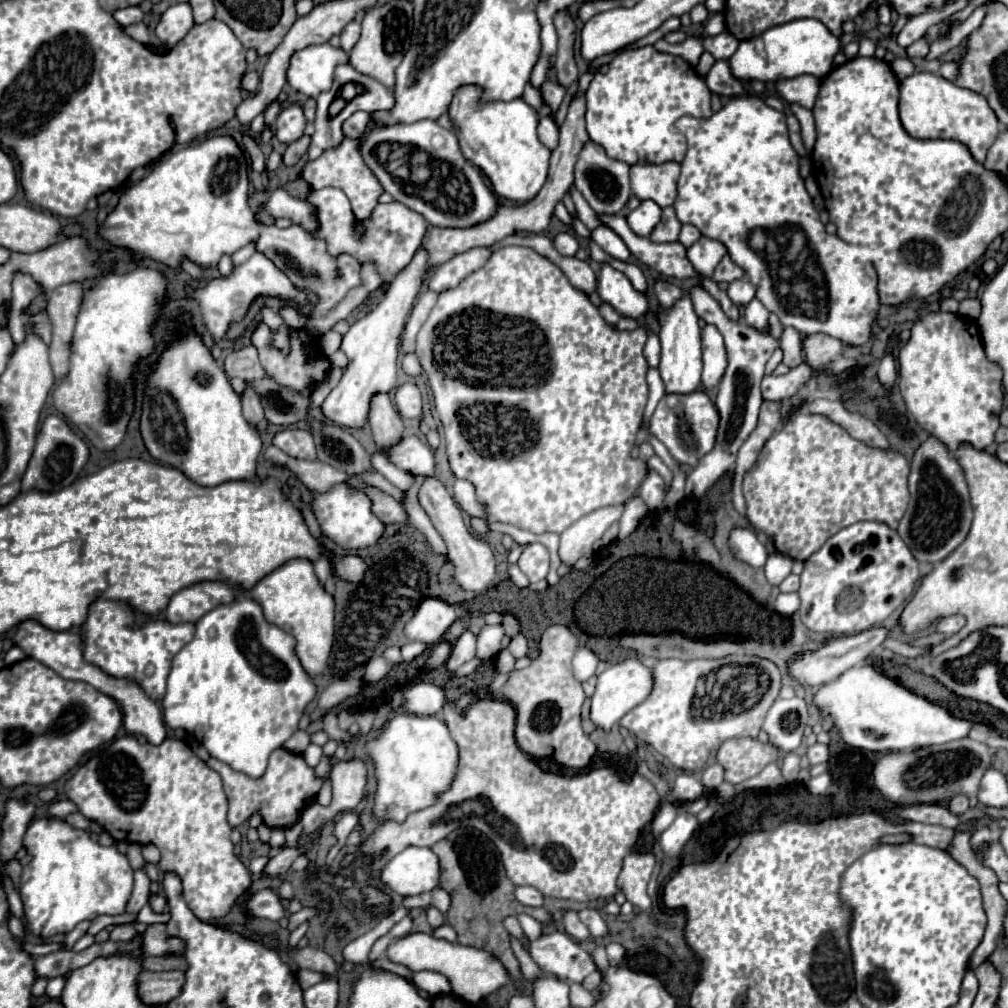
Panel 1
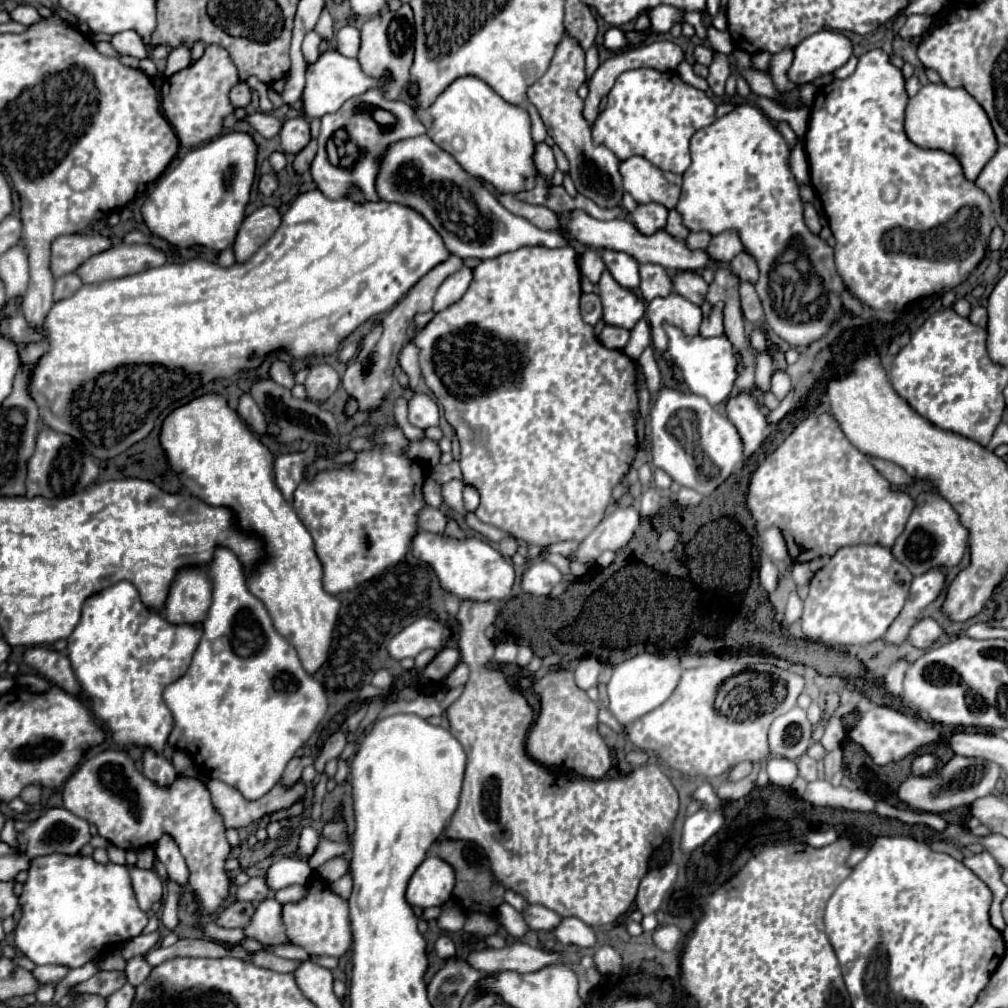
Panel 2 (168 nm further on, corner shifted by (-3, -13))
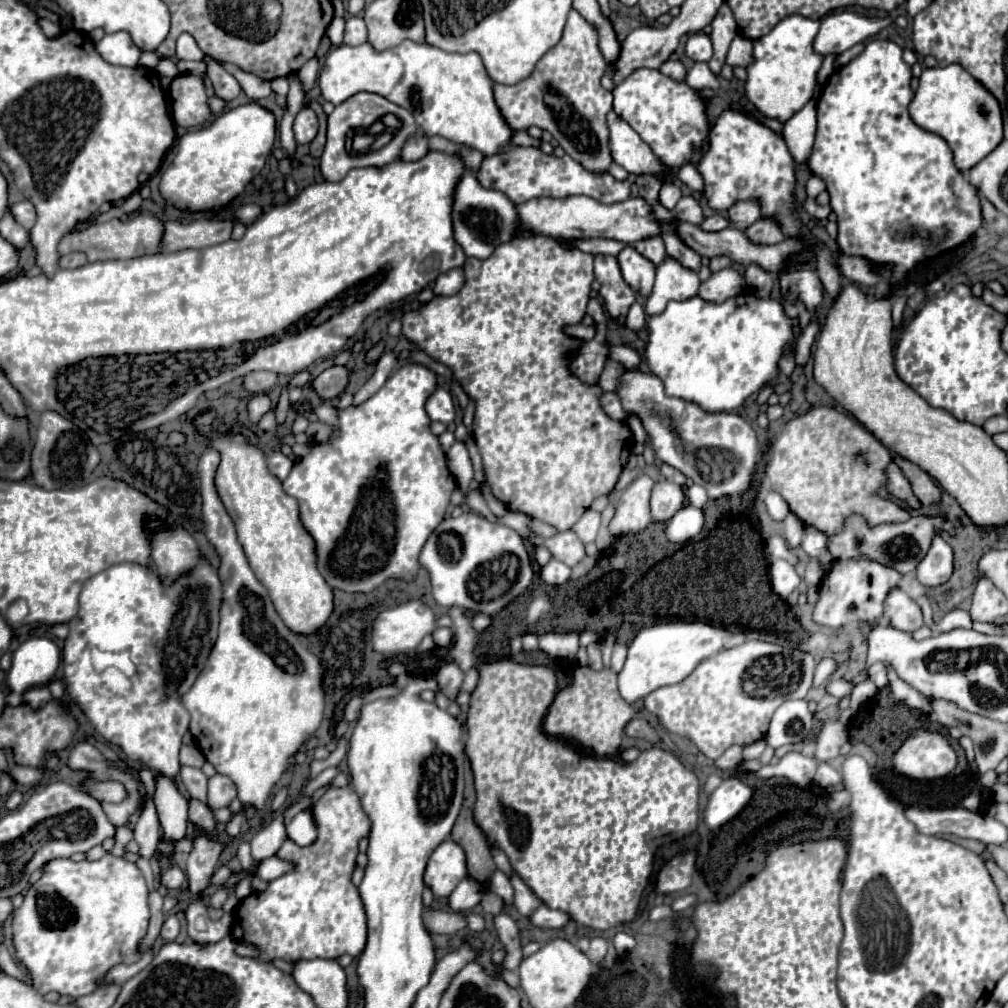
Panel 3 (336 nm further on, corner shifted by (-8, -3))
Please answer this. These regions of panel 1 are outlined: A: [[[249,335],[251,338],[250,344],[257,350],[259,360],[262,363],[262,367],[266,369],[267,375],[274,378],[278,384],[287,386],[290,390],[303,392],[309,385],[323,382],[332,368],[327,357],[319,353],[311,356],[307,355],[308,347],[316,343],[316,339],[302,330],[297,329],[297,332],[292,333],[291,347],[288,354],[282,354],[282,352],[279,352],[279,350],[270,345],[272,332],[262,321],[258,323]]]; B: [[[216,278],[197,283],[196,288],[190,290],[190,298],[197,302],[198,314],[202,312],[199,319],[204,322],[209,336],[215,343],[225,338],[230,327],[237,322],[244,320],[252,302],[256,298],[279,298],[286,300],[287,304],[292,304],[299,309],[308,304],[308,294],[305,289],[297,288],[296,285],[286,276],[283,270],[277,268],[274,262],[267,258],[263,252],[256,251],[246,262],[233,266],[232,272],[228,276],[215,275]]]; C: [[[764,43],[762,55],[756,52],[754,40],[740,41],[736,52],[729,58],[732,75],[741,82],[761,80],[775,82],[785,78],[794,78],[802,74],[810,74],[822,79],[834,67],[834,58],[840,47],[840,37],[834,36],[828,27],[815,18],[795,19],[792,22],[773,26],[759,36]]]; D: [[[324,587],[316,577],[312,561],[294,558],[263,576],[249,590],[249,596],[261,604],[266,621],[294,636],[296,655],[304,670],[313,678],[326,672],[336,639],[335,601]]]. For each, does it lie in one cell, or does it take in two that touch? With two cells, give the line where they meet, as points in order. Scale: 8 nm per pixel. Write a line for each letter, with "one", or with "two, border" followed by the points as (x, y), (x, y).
A: one
B: one
C: one
D: one

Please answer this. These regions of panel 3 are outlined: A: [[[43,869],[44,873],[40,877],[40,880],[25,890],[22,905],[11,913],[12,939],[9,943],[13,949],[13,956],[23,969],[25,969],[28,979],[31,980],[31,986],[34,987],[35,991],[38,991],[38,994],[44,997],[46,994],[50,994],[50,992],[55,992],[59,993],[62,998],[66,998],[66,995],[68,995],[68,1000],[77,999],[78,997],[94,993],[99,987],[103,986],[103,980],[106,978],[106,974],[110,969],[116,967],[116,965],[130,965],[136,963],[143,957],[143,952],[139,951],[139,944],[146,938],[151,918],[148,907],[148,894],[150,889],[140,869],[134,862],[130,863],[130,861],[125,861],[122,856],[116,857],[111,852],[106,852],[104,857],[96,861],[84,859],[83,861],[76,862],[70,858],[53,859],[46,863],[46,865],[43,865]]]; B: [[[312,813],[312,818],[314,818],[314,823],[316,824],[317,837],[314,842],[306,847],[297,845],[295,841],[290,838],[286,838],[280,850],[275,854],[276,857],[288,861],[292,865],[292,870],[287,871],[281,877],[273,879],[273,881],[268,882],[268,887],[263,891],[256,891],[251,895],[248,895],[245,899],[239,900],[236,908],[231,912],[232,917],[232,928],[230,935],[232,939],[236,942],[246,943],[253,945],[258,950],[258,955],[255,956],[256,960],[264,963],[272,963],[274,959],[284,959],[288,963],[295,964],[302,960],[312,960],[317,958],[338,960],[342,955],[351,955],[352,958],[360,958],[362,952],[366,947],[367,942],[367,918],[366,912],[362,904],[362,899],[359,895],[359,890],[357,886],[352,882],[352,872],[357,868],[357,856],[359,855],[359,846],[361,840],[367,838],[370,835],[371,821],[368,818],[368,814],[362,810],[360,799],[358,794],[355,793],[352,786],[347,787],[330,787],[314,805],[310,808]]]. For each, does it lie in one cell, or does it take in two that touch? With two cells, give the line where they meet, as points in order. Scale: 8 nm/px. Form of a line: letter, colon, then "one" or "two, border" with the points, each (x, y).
A: one
B: one

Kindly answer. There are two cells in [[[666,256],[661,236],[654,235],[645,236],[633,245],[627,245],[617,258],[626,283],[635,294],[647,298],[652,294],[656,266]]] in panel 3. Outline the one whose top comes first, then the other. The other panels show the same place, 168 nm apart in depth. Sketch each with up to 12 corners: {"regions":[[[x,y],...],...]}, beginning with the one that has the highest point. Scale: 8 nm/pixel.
{"regions":[[[660,235],[645,236],[634,250],[658,266],[666,258]],[[627,245],[617,258],[635,294],[649,297],[654,263]]]}

